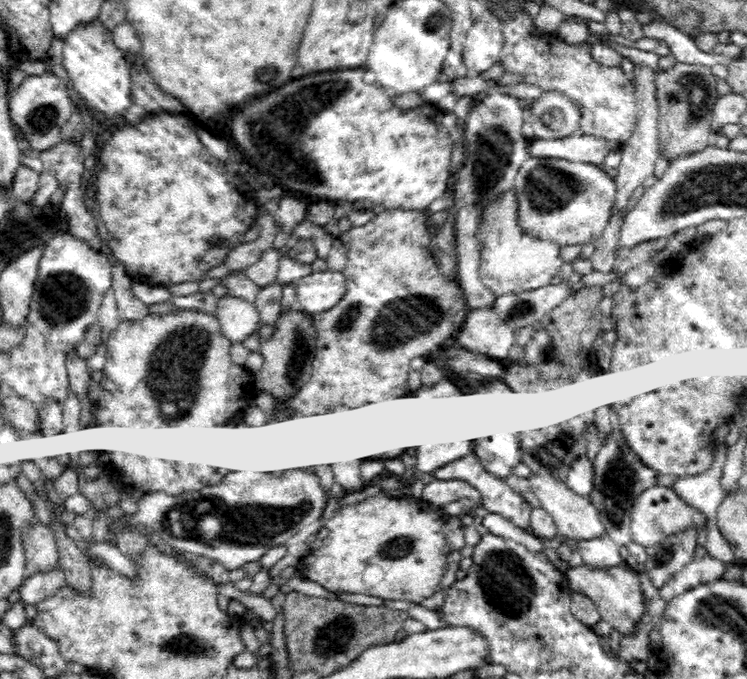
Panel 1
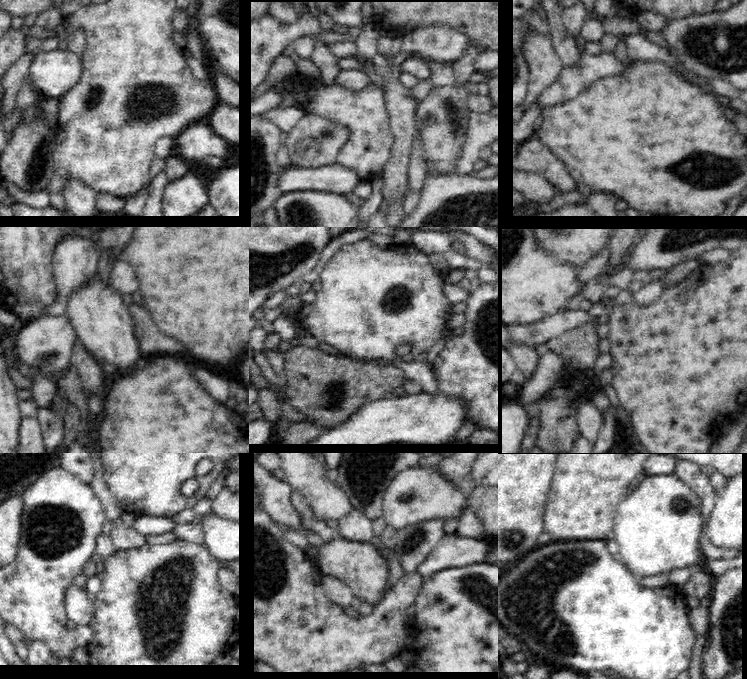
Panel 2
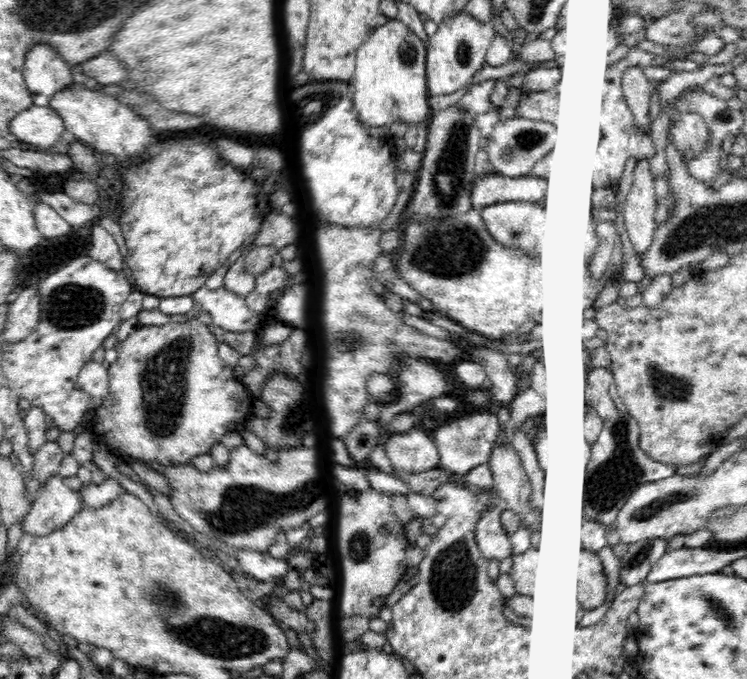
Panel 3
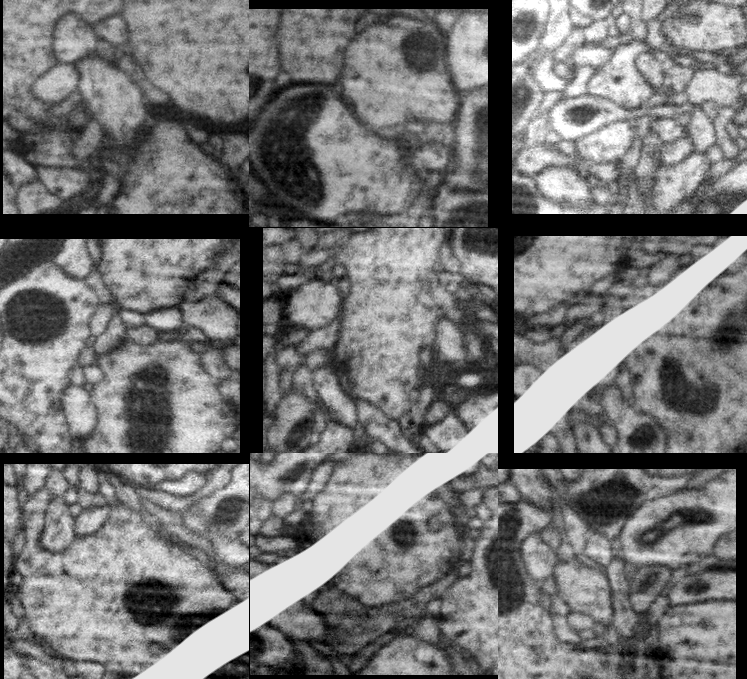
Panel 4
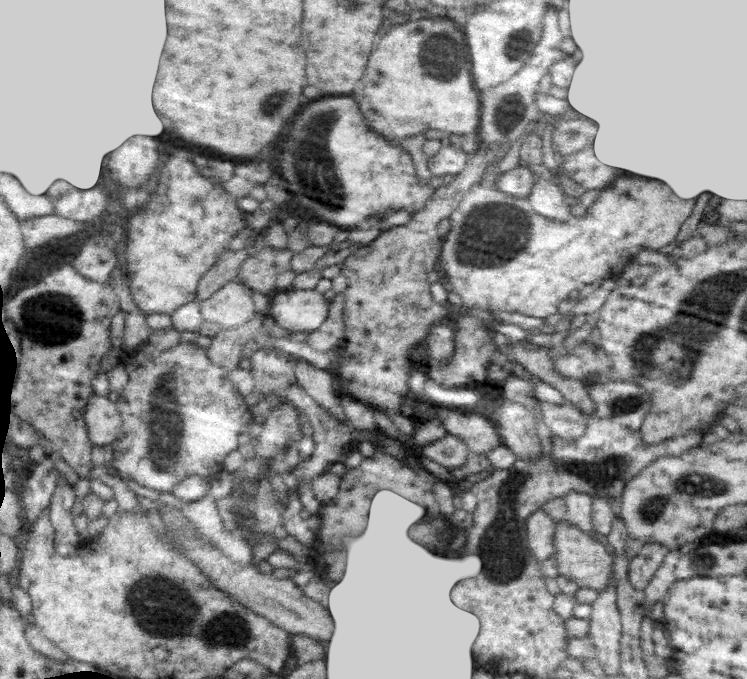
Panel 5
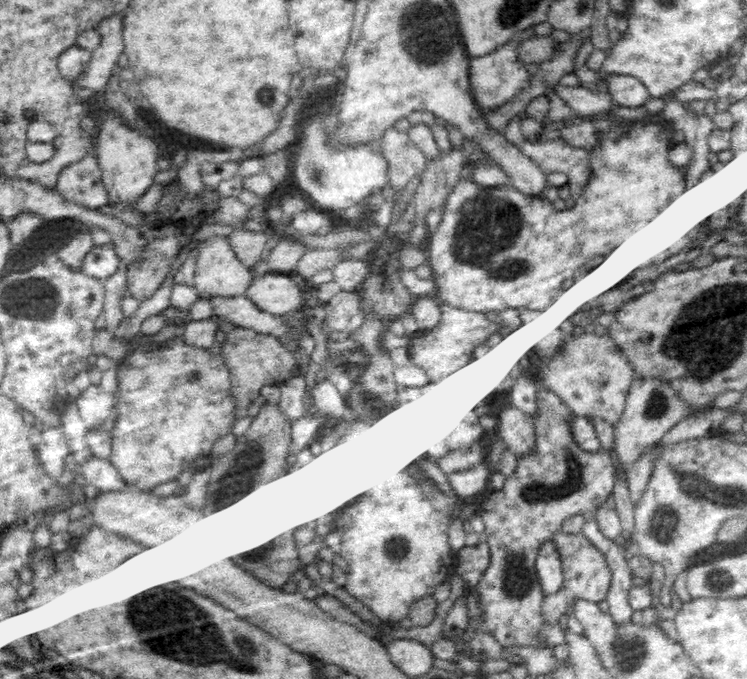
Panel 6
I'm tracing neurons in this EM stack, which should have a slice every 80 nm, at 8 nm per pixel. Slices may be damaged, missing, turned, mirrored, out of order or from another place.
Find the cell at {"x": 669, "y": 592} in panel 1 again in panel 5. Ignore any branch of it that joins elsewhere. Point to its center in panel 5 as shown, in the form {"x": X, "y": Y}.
{"x": 733, "y": 560}

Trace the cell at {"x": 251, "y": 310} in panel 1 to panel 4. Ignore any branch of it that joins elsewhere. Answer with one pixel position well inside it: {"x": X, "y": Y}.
{"x": 219, "y": 322}

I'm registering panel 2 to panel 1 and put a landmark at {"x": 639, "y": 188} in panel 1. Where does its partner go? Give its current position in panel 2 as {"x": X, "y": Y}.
{"x": 395, "y": 218}

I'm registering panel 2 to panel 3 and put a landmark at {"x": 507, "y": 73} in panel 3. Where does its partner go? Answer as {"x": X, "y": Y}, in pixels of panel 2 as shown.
{"x": 312, "y": 71}

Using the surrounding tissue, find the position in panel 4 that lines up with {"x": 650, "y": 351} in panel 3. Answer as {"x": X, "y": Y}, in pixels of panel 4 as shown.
{"x": 667, "y": 360}

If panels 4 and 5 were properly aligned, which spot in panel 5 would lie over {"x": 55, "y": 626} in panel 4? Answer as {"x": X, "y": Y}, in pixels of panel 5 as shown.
{"x": 60, "y": 627}

